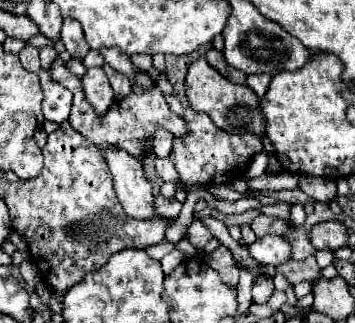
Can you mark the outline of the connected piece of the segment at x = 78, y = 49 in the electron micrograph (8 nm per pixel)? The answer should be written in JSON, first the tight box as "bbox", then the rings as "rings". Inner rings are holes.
{"bbox":[61,20,89,60],"rings":[[[63,20],[63,28],[61,28],[61,40],[67,48],[67,52],[77,58],[77,60],[83,60],[89,52],[89,46],[83,38],[83,32],[81,32],[81,24],[77,24],[77,20]]]}

